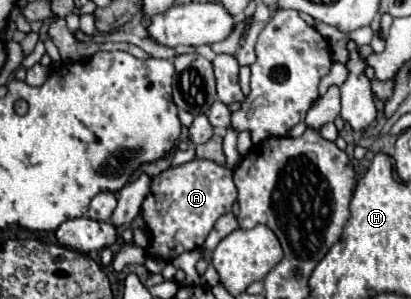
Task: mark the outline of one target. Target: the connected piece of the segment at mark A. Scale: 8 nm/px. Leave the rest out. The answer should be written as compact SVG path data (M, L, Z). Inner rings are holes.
M196 158L196 160L190 160L180 166L170 166L164 172L156 174L152 178L150 194L144 198L142 210L140 210L140 218L146 224L144 230L150 236L150 246L146 248L146 256L152 256L152 258L158 258L164 262L172 262L180 254L196 250L198 246L204 244L204 240L210 234L210 230L214 228L216 220L232 210L234 202L236 202L236 186L232 182L232 170L218 166L212 160L198 160Z

